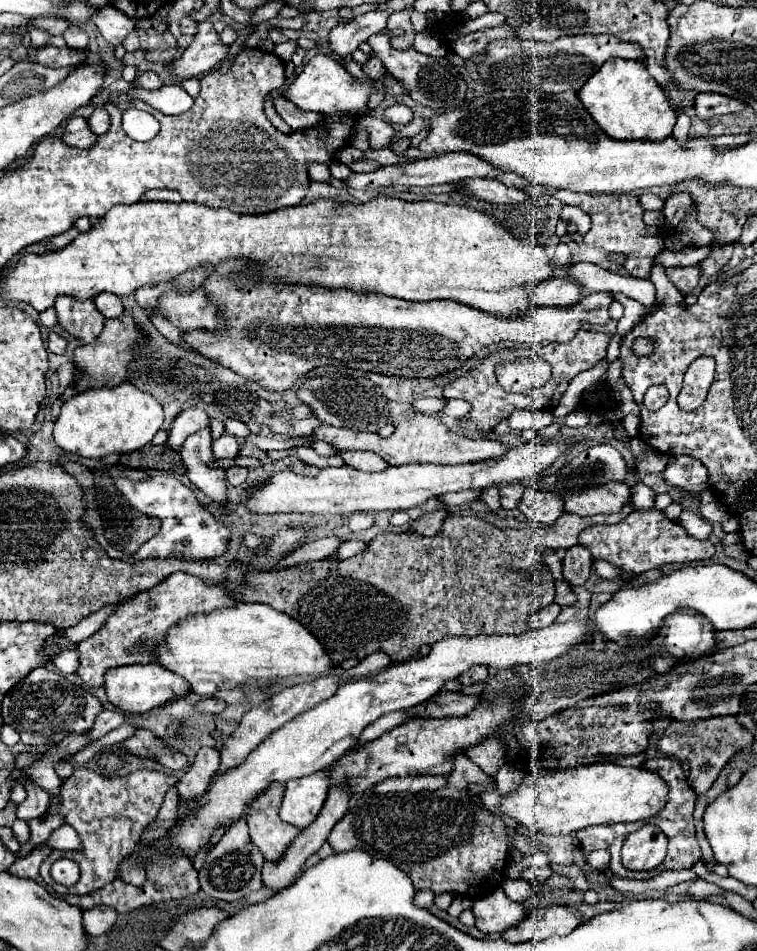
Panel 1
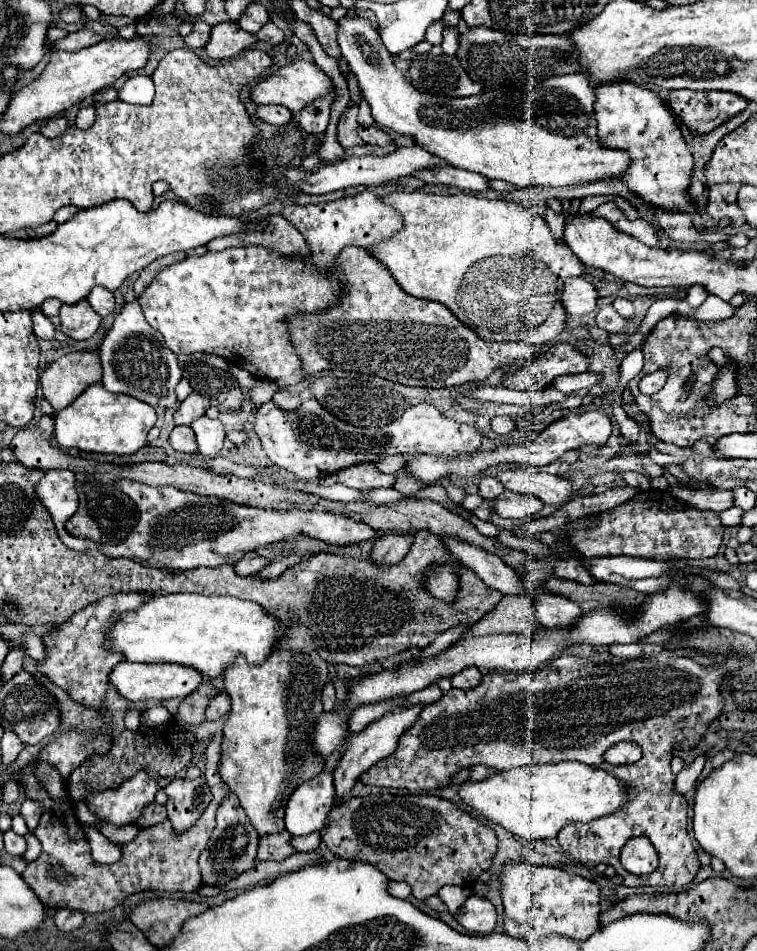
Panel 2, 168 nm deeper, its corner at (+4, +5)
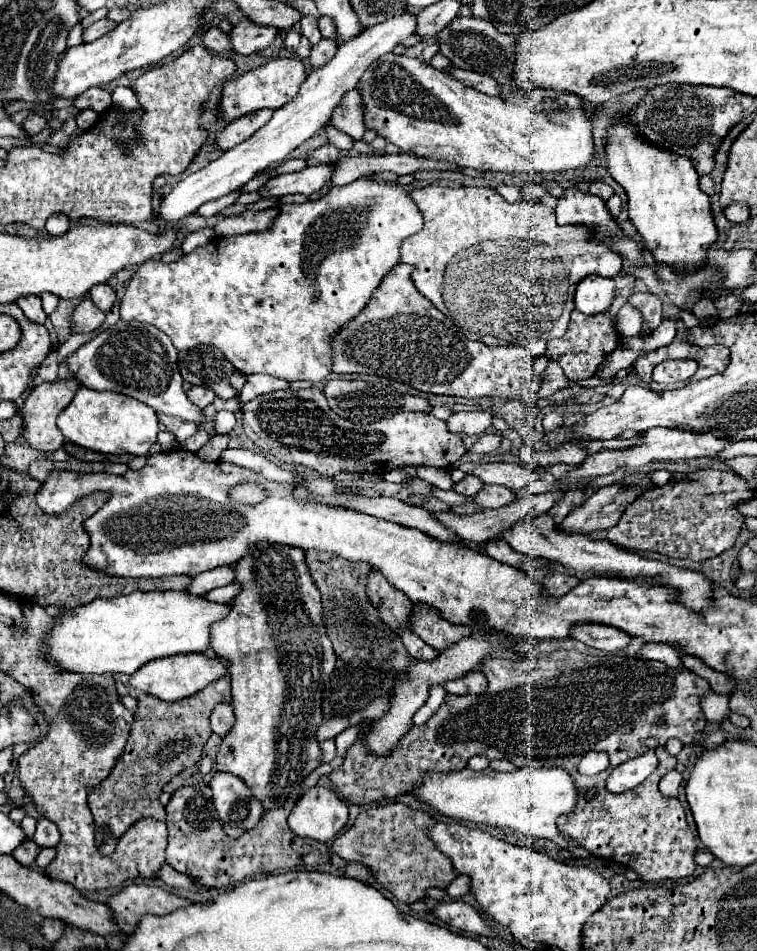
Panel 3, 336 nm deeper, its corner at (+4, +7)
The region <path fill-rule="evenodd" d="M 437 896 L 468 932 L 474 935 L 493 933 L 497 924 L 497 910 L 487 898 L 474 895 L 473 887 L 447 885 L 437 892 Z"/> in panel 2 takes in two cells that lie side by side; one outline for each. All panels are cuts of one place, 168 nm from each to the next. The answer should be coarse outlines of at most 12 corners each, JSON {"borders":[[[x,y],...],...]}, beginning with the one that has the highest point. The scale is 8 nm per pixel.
{"borders":[[[443,886],[437,896],[450,914],[458,914],[473,887]],[[471,895],[454,919],[474,935],[496,927],[497,910]]]}

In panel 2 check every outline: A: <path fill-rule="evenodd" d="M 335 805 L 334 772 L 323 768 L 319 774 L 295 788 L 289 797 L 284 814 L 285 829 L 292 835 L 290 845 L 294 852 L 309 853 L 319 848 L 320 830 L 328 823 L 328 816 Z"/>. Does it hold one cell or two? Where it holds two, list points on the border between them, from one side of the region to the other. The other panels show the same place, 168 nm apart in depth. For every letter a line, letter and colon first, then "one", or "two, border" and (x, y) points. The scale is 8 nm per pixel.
A: two, border (319, 832), (312, 831), (307, 834), (292, 836)

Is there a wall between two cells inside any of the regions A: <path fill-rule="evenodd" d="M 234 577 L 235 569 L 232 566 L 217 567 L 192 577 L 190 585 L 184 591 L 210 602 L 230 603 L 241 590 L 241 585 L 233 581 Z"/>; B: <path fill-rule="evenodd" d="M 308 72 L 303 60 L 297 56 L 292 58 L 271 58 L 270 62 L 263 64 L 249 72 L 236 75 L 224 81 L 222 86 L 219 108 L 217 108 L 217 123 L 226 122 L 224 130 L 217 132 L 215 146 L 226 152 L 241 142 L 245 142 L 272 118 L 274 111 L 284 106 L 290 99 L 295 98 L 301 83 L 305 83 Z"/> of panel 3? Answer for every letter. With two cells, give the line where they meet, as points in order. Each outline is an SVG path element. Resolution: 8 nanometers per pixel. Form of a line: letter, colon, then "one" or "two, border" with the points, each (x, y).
A: two, border (232, 582), (210, 589), (201, 596)
B: two, border (273, 111), (269, 108), (257, 109), (227, 123)

